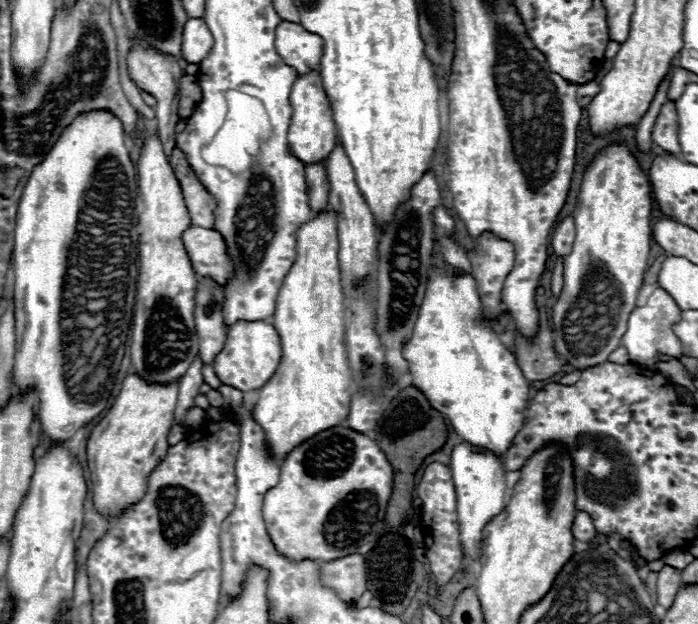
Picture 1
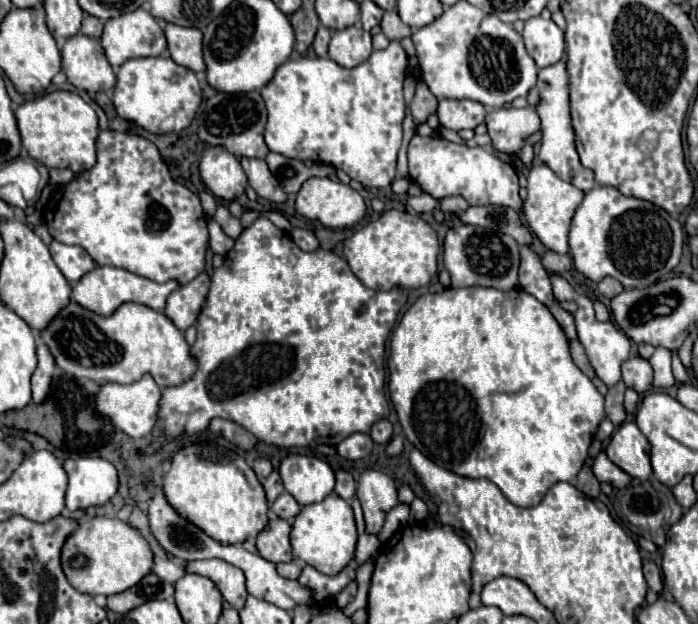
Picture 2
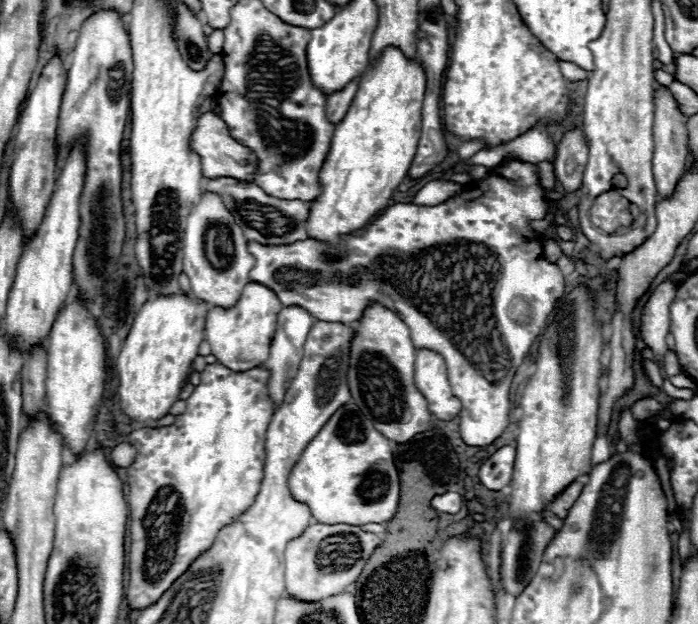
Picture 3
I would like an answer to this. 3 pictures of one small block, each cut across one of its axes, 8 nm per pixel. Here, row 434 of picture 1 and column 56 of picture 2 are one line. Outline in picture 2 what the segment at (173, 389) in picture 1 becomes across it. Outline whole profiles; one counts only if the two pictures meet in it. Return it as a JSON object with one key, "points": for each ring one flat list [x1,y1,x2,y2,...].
{"points":[[54,90,46,96,24,102,14,110,22,146,28,156,48,168,70,168,72,172,88,170,96,164,96,112,74,92]]}

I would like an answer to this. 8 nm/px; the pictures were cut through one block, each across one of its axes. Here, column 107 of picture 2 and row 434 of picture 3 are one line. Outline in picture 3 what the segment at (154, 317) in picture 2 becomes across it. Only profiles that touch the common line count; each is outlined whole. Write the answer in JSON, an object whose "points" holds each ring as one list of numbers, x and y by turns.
{"points":[[354,402,338,408,310,440,288,476,288,486,292,498,306,504,316,522,328,526,384,524,396,514,400,496,400,478,390,442]]}

